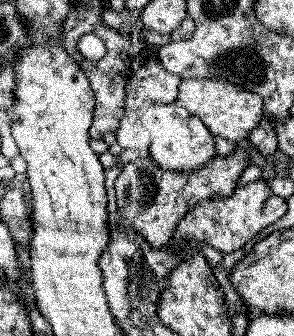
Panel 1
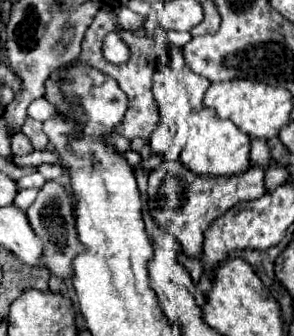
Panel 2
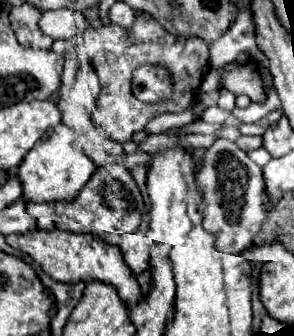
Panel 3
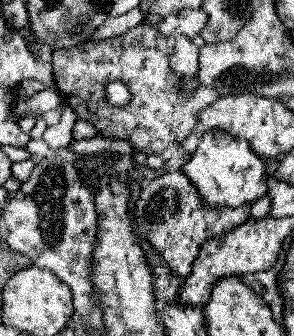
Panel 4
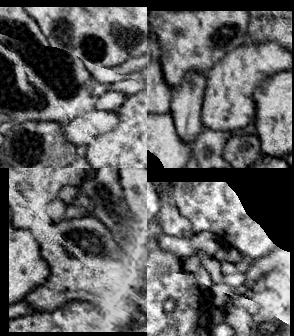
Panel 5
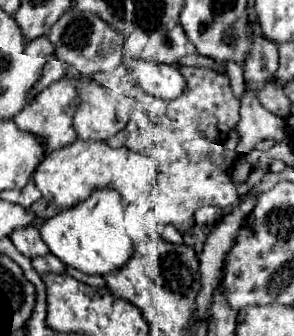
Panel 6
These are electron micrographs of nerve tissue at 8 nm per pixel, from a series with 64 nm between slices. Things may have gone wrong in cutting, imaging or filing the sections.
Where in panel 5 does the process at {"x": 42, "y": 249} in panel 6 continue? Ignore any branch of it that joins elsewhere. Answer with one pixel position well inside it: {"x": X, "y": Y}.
{"x": 241, "y": 154}

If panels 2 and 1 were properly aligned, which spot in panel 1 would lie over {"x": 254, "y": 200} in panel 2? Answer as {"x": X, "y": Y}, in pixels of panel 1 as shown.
{"x": 218, "y": 206}

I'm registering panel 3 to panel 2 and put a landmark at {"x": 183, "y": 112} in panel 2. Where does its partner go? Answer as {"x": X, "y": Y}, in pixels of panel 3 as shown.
{"x": 78, "y": 117}

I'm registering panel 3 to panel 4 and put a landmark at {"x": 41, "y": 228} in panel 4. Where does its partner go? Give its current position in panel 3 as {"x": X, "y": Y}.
{"x": 245, "y": 205}

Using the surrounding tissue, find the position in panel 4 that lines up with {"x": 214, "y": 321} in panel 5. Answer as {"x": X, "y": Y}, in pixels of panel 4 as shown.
{"x": 88, "y": 128}

